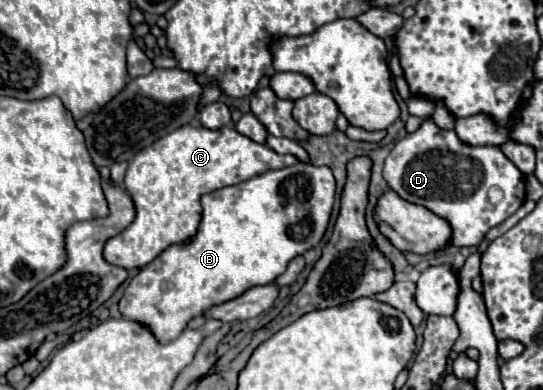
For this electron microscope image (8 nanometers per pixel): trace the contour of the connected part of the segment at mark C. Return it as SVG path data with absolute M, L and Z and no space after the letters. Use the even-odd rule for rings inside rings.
M181 126L181 130L173 130L173 134L159 138L157 142L153 142L153 146L147 146L145 150L141 150L141 154L137 154L137 158L131 160L123 184L135 202L137 216L129 228L125 228L121 234L117 234L105 244L105 252L103 252L105 260L113 266L121 266L127 270L147 266L169 246L189 242L195 236L197 226L201 222L201 196L203 194L245 182L267 170L293 166L295 162L297 158L293 158L293 154L281 156L269 150L265 144L257 144L251 138L245 138L235 128L207 130L207 128L195 128L195 126Z

